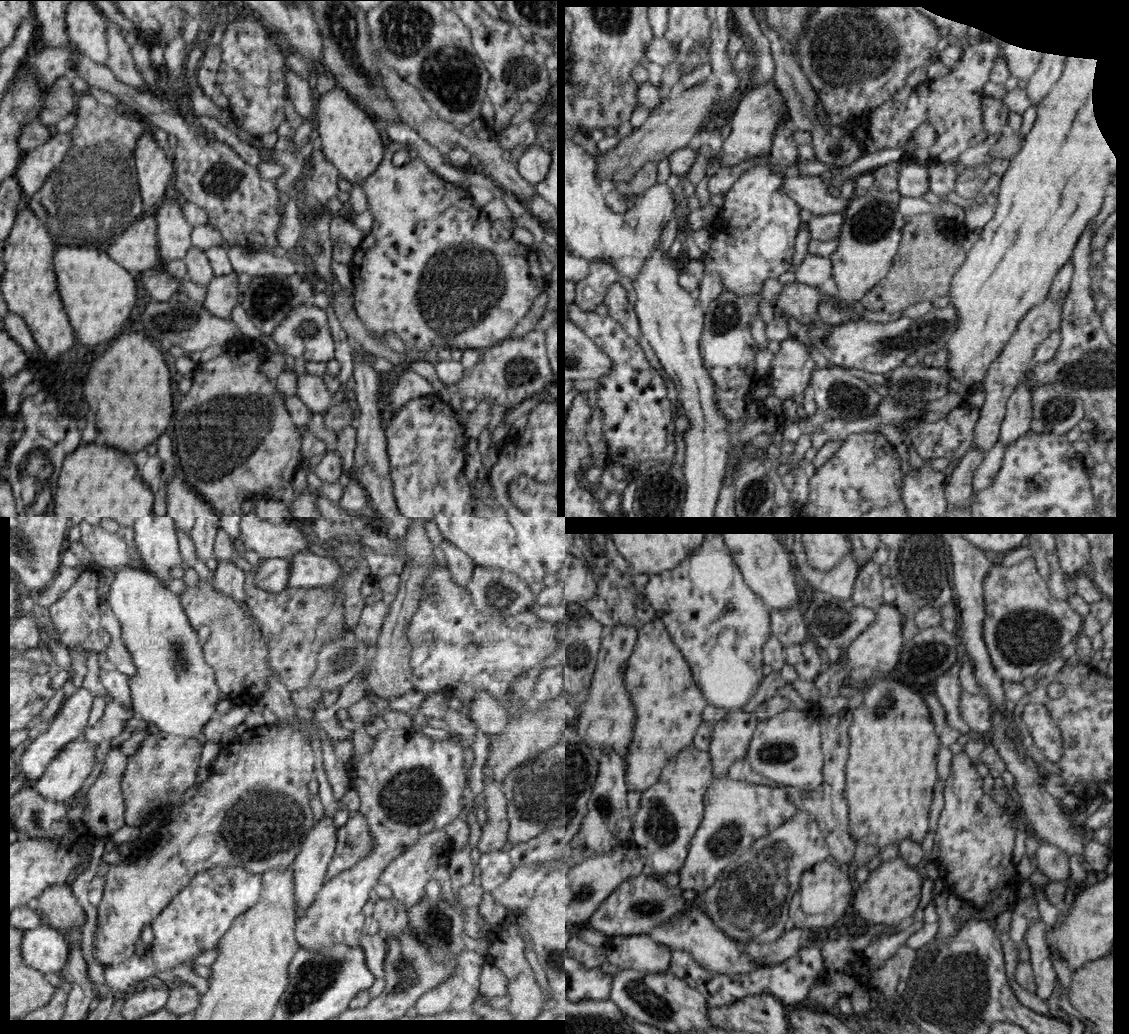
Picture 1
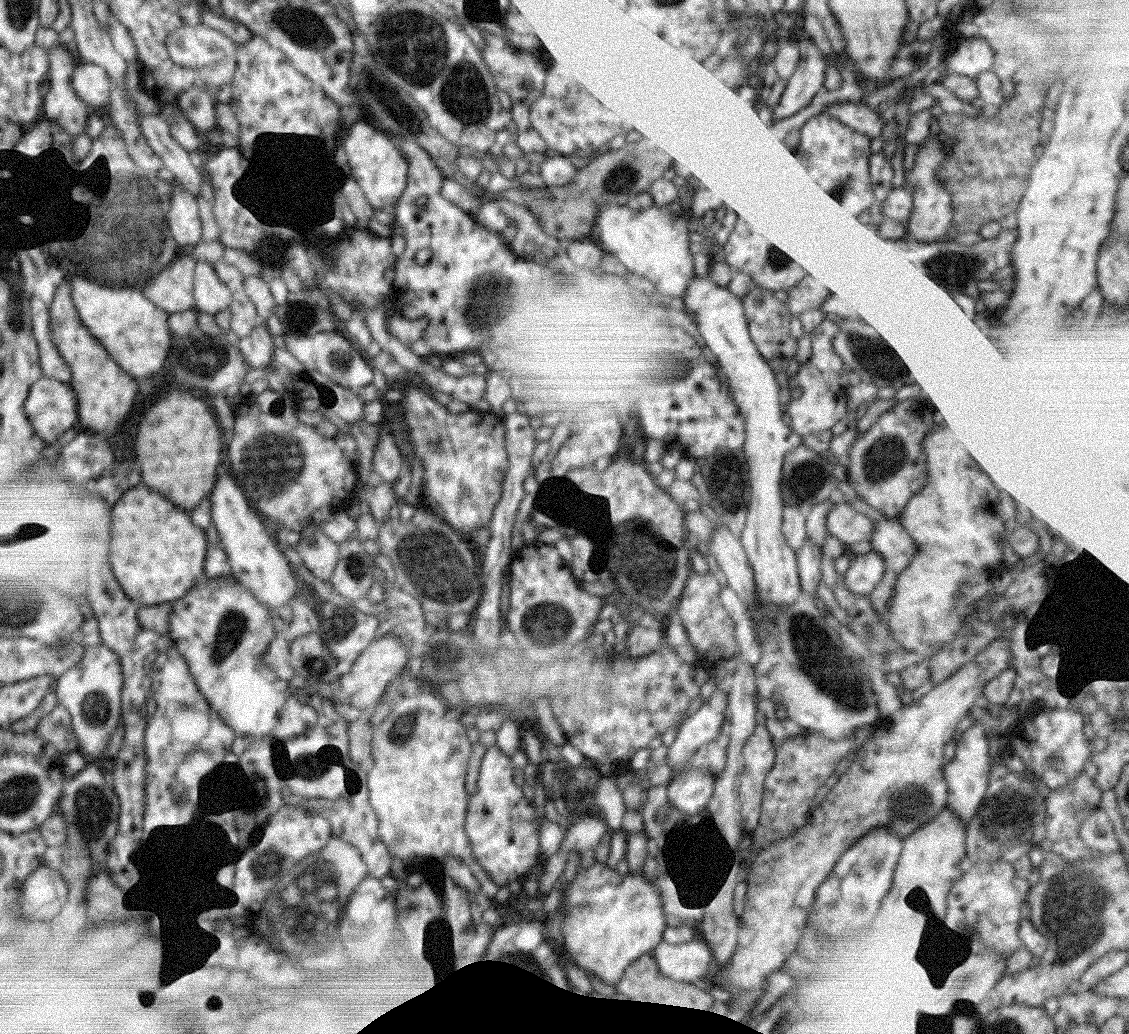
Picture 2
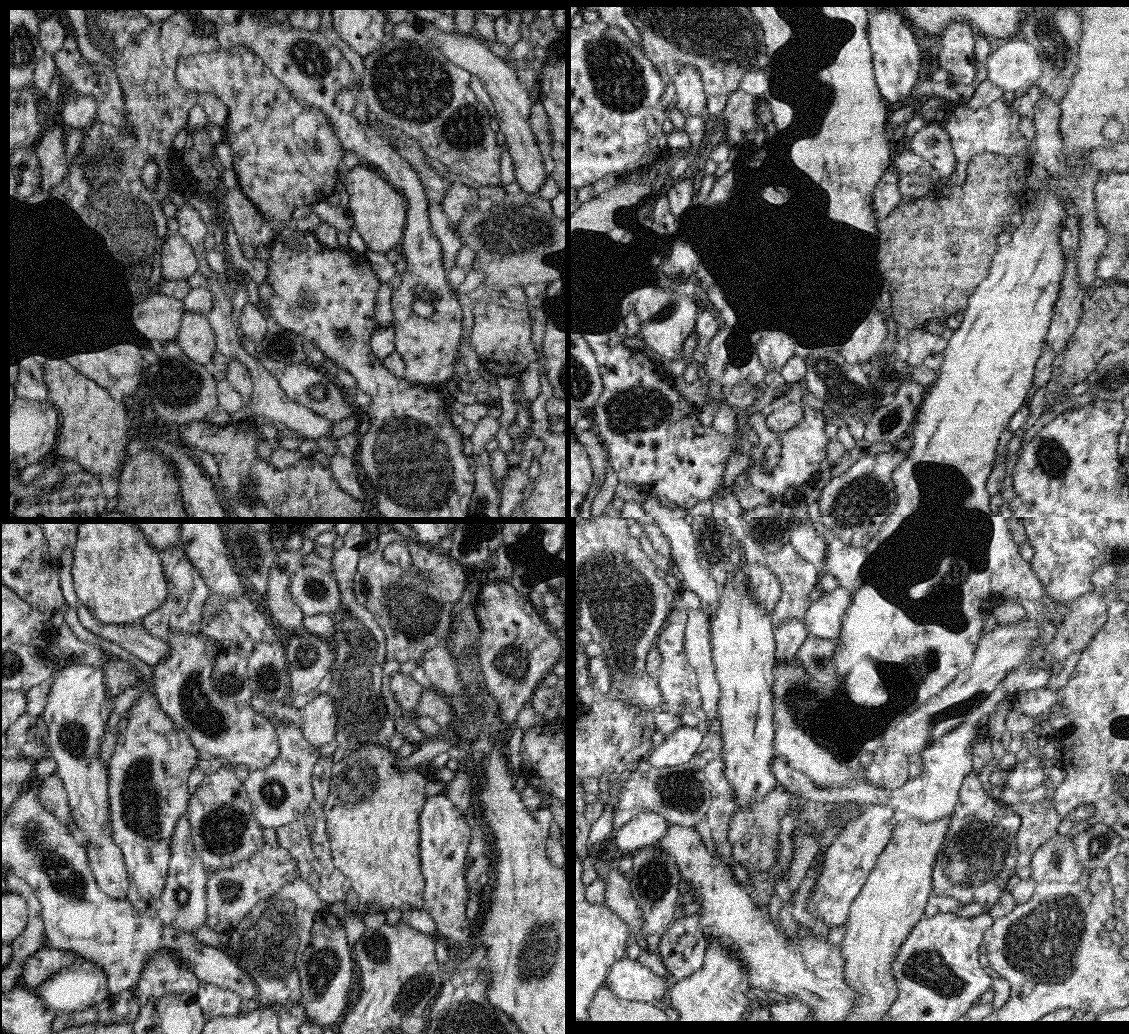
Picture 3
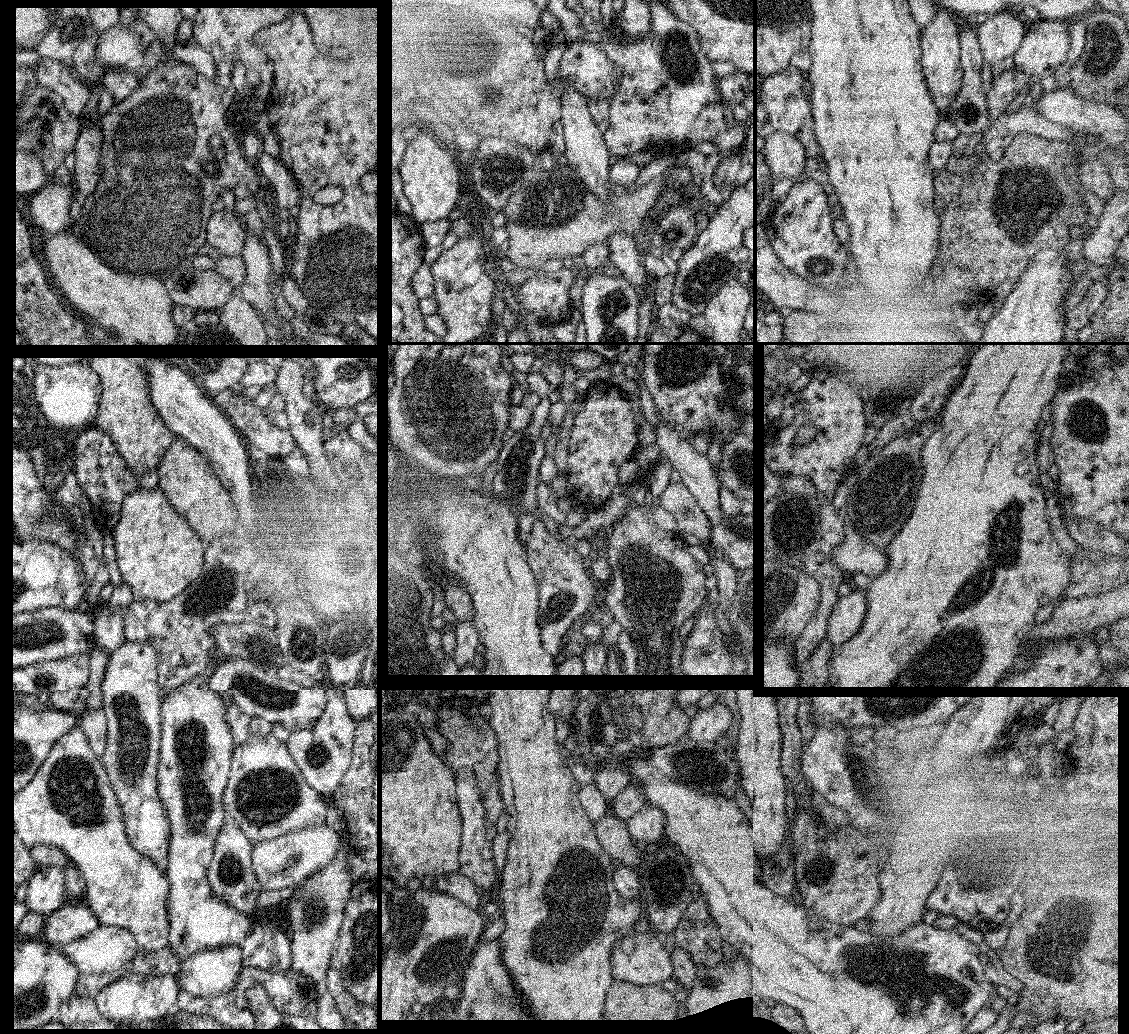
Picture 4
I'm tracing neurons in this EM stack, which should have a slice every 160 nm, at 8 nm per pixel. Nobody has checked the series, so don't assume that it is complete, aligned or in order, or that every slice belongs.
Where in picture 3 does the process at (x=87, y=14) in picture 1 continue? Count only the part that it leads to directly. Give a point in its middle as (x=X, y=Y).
(x=80, y=111)

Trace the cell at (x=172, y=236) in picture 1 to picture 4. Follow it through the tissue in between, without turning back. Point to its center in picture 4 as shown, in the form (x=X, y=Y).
(x=239, y=317)

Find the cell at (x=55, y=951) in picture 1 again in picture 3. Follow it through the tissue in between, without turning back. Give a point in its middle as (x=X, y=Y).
(x=630, y=981)

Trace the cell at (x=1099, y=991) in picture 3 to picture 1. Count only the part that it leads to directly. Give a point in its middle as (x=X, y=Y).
(x=410, y=973)

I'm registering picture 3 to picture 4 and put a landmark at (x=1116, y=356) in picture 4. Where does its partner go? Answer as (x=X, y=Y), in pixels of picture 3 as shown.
(x=1074, y=379)

